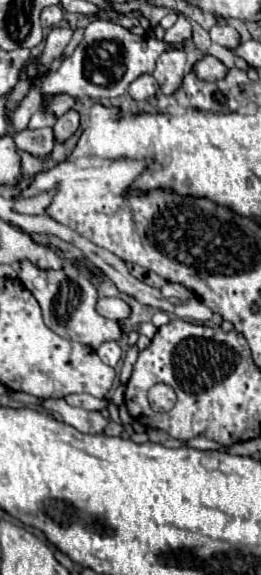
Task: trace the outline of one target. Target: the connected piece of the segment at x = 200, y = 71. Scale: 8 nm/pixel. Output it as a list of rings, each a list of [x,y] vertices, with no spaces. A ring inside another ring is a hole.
[[[204,55],[196,63],[196,75],[202,81],[216,81],[216,79],[226,77],[226,73],[228,73],[228,67],[222,61],[218,61],[216,57],[212,57],[212,55]]]

